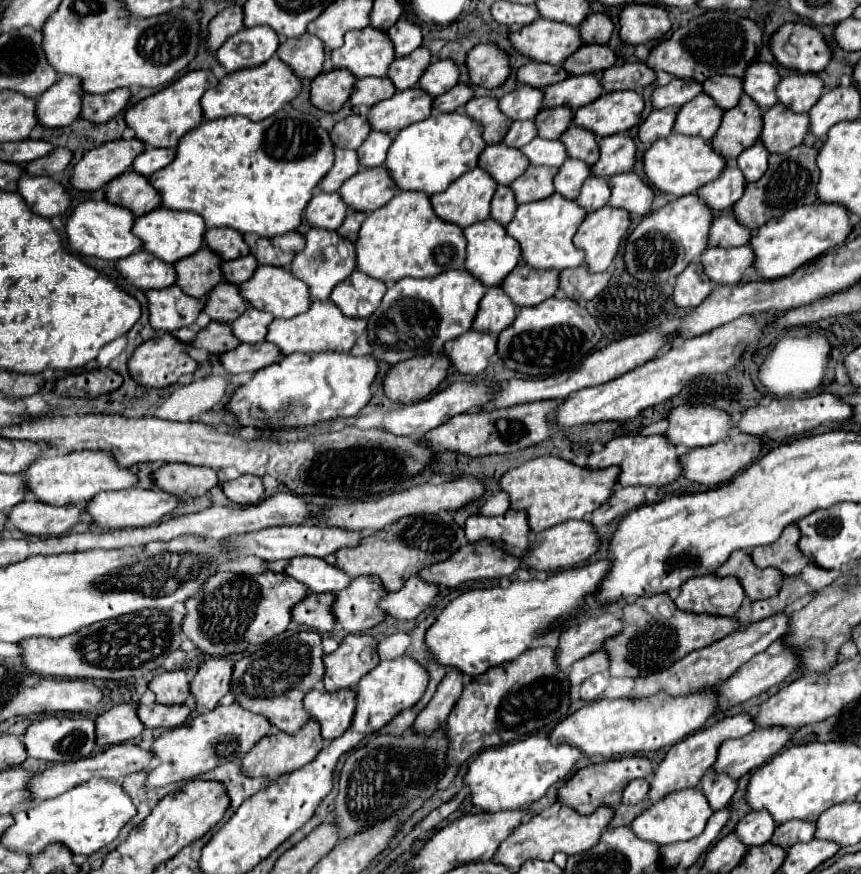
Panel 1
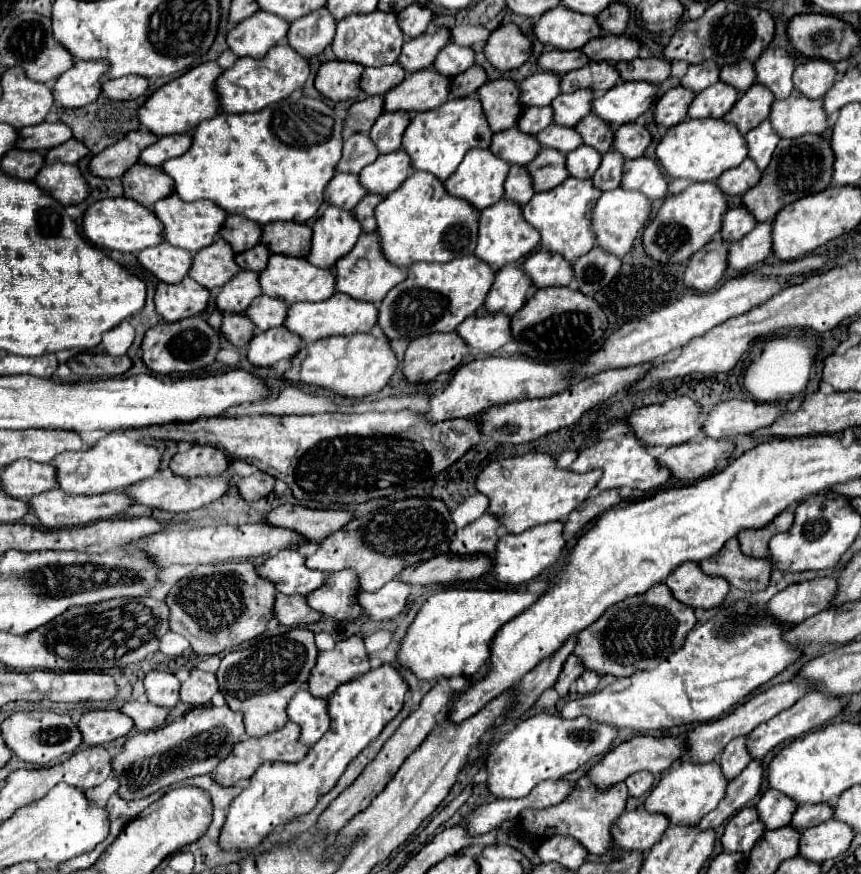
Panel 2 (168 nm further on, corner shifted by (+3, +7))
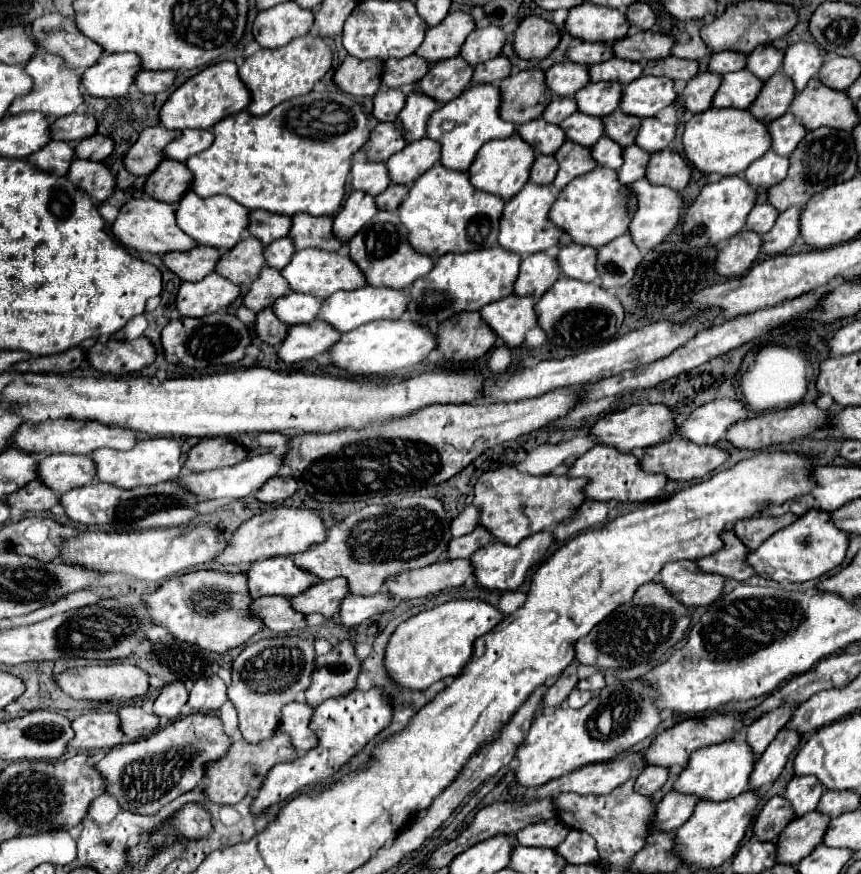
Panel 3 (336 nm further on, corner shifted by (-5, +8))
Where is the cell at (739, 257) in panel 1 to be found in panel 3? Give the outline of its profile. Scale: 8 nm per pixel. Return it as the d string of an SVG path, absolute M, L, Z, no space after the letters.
M789 208L779 214L769 234L763 234L761 238L763 240L761 254L765 256L783 254L799 238L799 214L801 214L801 208Z

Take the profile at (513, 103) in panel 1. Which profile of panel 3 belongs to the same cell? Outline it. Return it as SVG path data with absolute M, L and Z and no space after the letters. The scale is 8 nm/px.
M561 62L553 64L545 72L545 84L555 96L575 96L577 90L581 90L589 82L587 66L575 64L575 62Z

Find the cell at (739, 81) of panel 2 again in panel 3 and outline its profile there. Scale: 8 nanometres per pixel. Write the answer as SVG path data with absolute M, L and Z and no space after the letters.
M771 44L757 46L749 54L745 70L749 70L753 76L757 76L761 82L765 82L781 68L781 58L783 58L783 52L775 50Z

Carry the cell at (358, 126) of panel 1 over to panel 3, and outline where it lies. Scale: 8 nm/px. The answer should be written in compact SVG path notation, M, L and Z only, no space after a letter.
M379 90L373 98L373 116L379 122L393 122L399 110L405 106L403 90Z

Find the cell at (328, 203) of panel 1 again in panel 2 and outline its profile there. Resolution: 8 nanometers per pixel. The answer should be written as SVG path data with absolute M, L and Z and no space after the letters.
M335 173L325 193L331 205L337 205L341 209L353 209L367 195L367 189L361 185L357 175Z

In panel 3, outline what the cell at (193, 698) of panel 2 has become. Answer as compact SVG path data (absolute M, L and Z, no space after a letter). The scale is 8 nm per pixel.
M213 674L199 678L193 684L187 704L193 708L193 712L215 712L223 706L225 700L227 700L225 682Z

